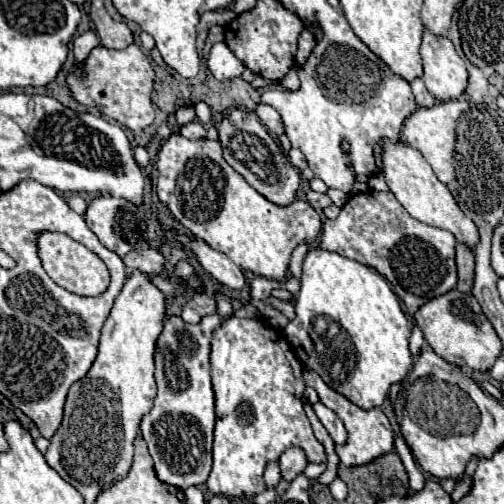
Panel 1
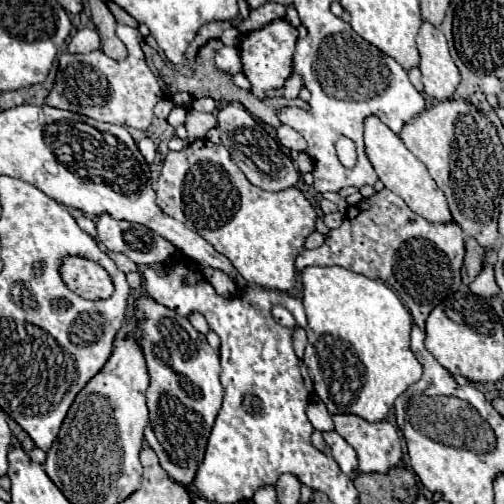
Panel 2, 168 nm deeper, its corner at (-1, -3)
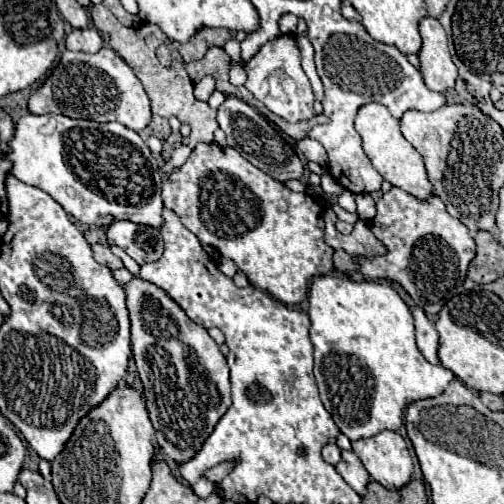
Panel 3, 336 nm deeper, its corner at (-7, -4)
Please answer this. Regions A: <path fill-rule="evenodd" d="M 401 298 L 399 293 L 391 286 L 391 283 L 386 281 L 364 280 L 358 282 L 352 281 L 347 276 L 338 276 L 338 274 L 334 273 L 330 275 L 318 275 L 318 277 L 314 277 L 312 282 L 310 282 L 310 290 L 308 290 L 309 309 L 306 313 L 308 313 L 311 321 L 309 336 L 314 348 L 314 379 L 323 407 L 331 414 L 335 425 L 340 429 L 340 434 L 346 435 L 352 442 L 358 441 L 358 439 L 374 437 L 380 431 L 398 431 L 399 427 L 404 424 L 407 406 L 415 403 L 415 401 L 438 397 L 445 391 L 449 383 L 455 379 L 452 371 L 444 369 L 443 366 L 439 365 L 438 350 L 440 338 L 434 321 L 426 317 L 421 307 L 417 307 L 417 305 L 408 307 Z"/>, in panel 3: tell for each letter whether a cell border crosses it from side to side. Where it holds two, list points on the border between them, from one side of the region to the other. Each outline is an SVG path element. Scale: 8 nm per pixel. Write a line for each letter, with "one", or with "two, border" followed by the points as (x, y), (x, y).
A: two, border (410, 307), (416, 347), (431, 363), (438, 364)

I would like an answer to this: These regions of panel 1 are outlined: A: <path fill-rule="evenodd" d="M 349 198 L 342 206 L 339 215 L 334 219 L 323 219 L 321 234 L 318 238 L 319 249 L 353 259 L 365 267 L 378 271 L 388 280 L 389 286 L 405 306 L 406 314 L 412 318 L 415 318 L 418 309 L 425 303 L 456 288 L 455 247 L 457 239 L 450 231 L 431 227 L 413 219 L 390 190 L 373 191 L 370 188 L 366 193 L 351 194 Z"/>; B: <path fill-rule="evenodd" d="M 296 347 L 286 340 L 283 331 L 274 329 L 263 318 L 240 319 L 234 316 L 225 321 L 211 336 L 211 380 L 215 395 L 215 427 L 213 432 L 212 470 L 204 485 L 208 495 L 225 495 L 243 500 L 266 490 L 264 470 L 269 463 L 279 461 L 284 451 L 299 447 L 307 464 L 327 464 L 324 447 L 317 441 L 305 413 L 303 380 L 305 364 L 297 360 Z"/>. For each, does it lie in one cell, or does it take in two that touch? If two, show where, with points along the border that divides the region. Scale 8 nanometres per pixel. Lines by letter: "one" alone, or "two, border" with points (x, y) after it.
A: one
B: one

